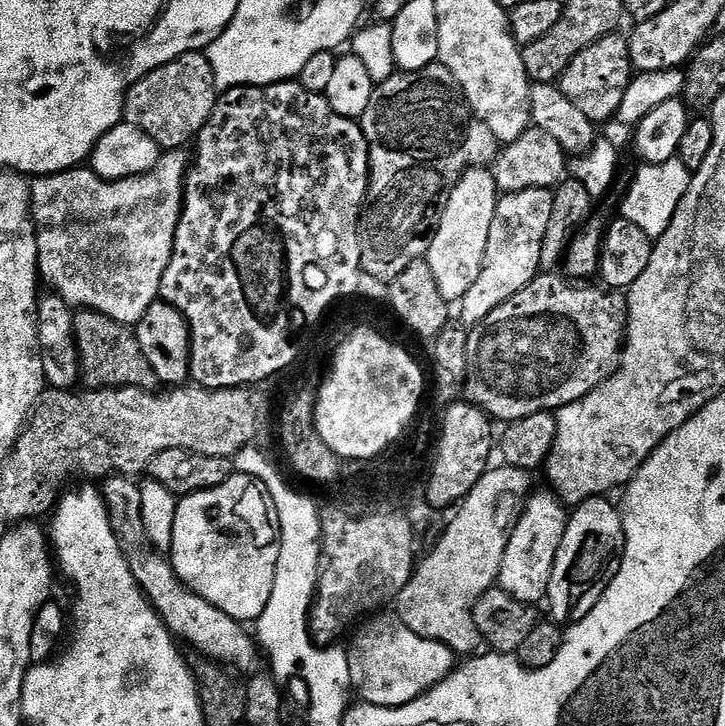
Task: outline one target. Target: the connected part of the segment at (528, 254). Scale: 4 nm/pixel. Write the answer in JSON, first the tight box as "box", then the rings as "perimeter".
{"box":[458,187,554,322],"perimeter":[[[551,187],[524,189],[499,197],[486,241],[481,274],[475,279],[470,290],[466,291],[465,296],[458,301],[460,320],[466,316],[468,320],[475,322],[476,316],[483,316],[485,319],[537,276],[541,271],[542,242],[550,226],[550,214],[554,214],[554,192]]]}

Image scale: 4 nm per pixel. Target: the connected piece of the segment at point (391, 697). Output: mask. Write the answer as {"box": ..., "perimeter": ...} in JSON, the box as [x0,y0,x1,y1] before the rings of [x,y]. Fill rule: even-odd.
{"box":[346,614,458,708],"perimeter":[[[395,614],[380,616],[377,620],[369,619],[369,624],[361,623],[355,629],[356,637],[352,640],[352,645],[347,645],[346,651],[350,662],[350,678],[355,695],[365,704],[373,704],[379,708],[400,708],[404,704],[414,702],[425,692],[441,684],[445,678],[452,675],[458,664],[457,653],[452,652],[442,642],[434,642],[414,634],[410,626],[406,626],[400,621],[400,617]]]}

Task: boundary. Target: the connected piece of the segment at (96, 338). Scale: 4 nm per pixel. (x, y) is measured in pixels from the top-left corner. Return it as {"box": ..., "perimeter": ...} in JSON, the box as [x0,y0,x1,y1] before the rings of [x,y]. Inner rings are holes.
{"box":[73,311,161,390],"perimeter":[[[77,311],[73,318],[73,334],[80,355],[80,375],[89,389],[142,388],[156,390],[161,387],[154,374],[154,366],[146,362],[142,346],[138,346],[135,331],[129,325],[118,322],[101,312]]]}

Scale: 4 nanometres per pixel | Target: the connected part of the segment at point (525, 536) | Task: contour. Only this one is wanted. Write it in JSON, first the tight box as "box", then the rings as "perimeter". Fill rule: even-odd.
{"box":[499,491,569,605],"perimeter":[[[536,491],[529,495],[525,510],[512,531],[506,554],[502,558],[499,587],[524,604],[535,605],[536,600],[543,601],[547,597],[556,555],[568,529],[569,509],[557,493],[556,496],[552,492]]]}

